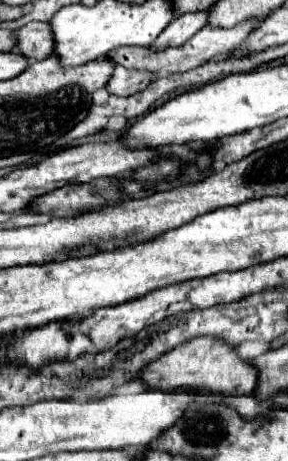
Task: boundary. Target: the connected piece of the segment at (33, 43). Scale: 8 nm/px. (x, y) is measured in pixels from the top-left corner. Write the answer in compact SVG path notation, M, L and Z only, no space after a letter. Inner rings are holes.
M28 23L16 31L16 49L26 59L42 61L52 55L52 37L48 37L48 23Z

